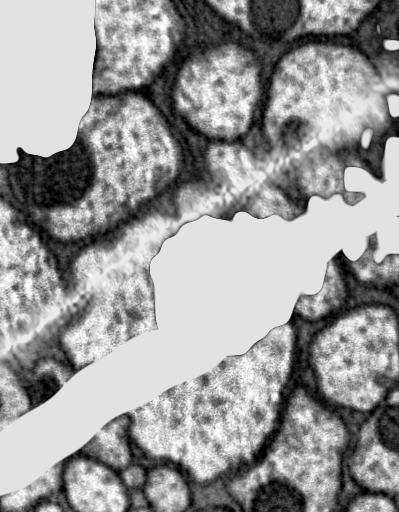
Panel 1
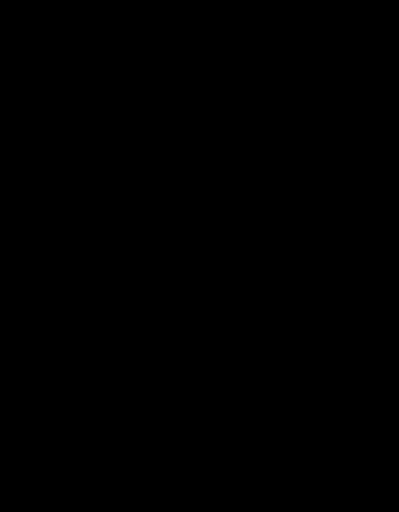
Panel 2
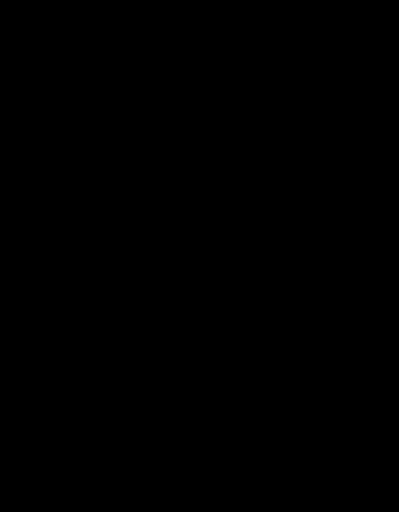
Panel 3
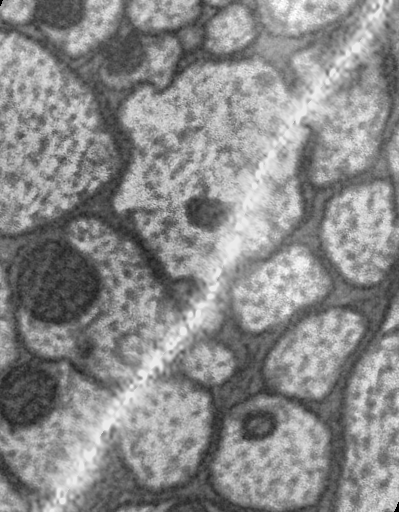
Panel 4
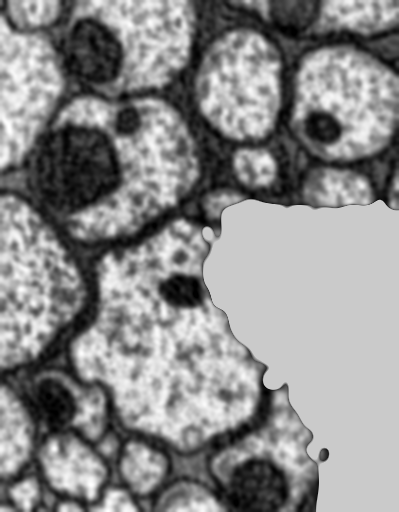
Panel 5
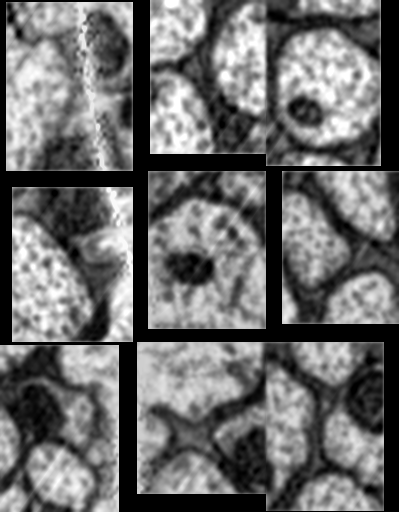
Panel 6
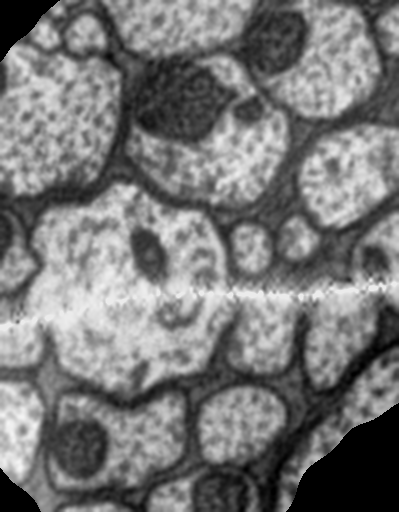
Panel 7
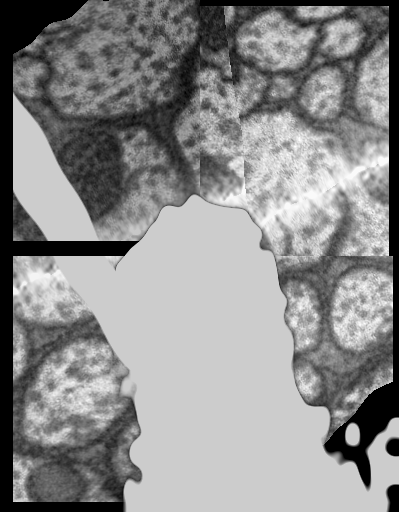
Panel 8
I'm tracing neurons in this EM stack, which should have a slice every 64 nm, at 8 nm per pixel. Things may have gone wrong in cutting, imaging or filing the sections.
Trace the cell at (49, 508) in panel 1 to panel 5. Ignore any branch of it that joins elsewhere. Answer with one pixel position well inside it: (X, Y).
(25, 493)

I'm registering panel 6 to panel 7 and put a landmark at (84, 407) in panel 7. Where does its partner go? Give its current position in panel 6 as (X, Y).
(235, 423)

